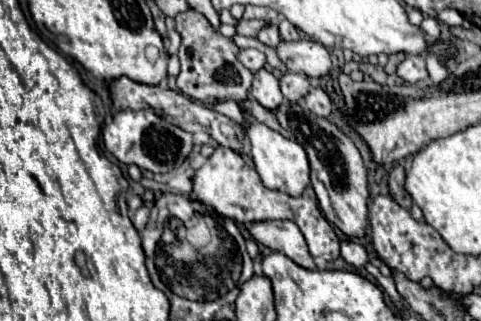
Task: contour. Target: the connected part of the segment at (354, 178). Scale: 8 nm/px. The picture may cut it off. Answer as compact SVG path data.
M248 98L246 102L242 102L242 106L258 122L266 124L268 128L304 146L310 160L312 188L316 192L322 214L346 238L350 240L364 238L368 228L368 174L354 142L346 134L342 134L330 120L316 118L314 114L310 114L310 110L306 110L300 104L292 104L284 100L274 114L262 108L254 98Z

